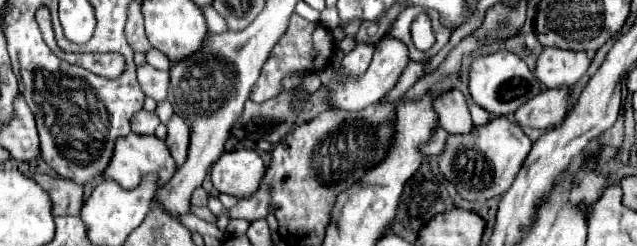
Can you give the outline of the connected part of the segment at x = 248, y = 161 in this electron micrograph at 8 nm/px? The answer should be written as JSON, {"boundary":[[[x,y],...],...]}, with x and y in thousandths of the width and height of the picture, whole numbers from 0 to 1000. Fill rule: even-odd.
{"boundary":[[[363,610],[353,618],[331,683],[334,756],[369,805],[394,805],[416,715],[416,667],[400,610]]]}

